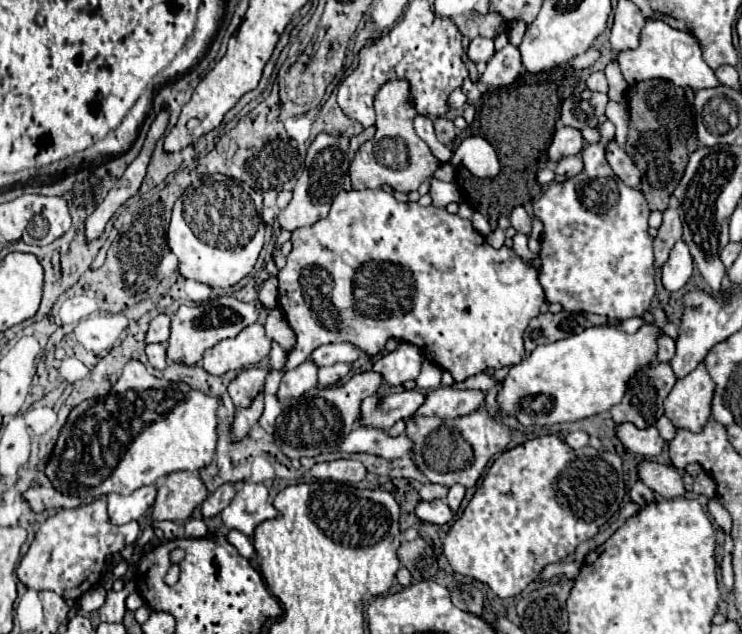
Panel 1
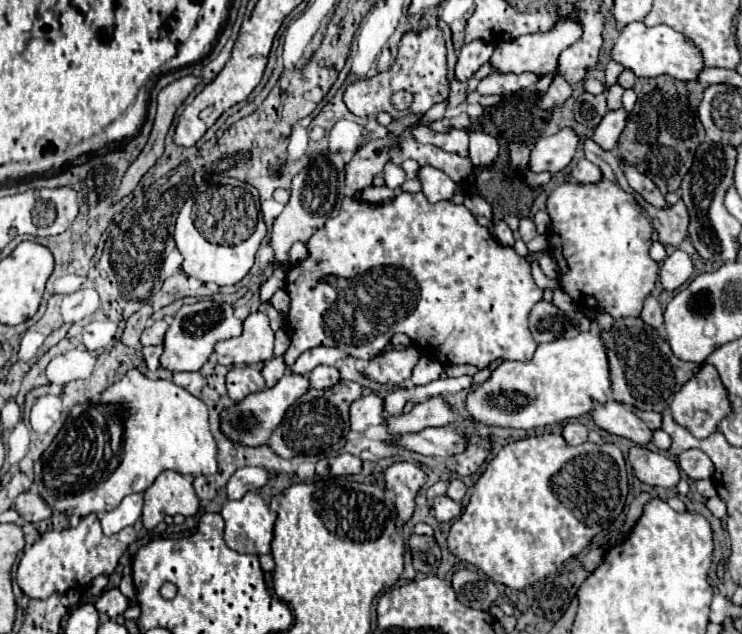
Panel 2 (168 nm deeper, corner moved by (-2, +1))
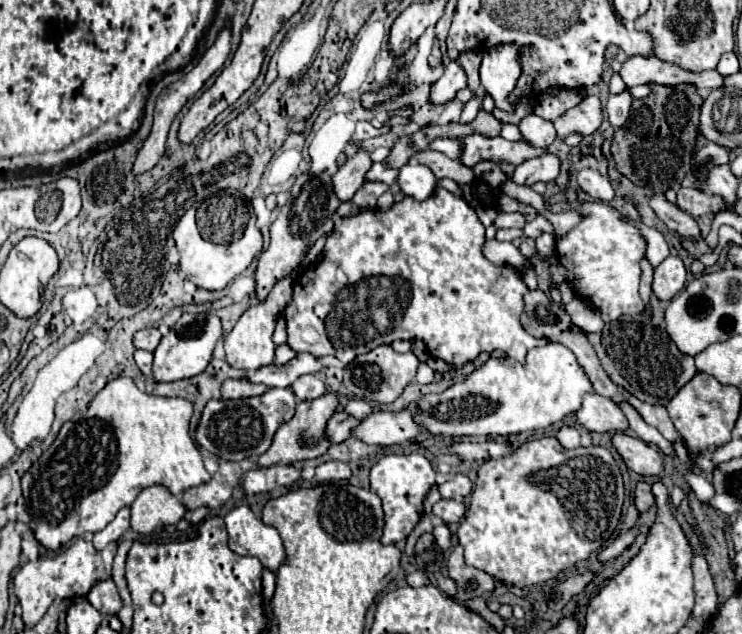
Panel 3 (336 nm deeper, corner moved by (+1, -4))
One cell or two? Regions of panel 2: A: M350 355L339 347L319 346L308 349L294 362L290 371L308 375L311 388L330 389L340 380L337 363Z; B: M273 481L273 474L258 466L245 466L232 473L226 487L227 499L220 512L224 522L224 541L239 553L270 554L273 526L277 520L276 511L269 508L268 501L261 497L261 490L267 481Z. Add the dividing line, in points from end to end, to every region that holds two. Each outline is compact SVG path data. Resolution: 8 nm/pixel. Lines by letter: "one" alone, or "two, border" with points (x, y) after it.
A: two, border (335, 366), (321, 364), (307, 374)
B: two, border (260, 491), (249, 490), (240, 498), (229, 500)

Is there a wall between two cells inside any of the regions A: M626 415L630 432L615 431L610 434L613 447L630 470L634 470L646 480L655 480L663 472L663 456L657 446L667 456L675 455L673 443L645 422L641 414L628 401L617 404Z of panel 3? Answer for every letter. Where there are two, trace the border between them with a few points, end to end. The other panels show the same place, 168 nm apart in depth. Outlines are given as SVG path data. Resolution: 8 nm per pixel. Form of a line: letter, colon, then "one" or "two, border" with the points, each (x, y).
A: two, border (629, 432), (647, 443), (655, 445)

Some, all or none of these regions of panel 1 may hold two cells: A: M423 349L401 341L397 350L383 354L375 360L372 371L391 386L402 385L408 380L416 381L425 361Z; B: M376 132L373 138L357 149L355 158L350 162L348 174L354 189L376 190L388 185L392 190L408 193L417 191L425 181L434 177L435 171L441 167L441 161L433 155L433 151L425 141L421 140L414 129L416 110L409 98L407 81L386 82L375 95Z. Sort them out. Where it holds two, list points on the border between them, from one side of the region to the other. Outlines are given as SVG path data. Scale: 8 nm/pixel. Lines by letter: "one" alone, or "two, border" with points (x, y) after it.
A: one
B: one

